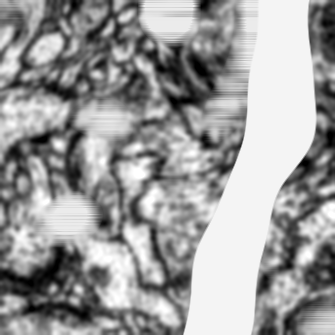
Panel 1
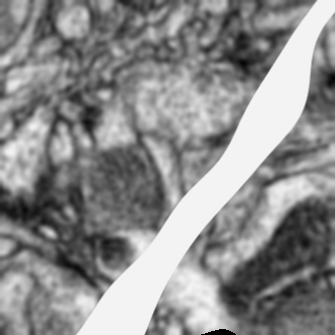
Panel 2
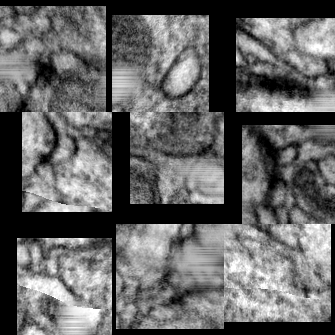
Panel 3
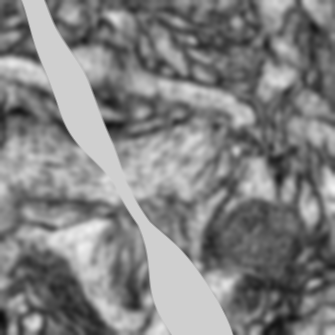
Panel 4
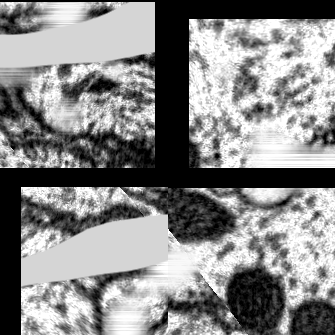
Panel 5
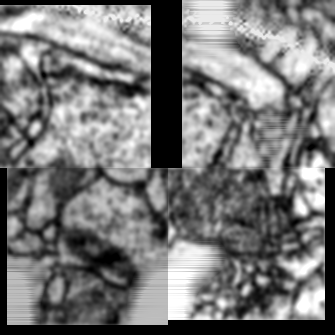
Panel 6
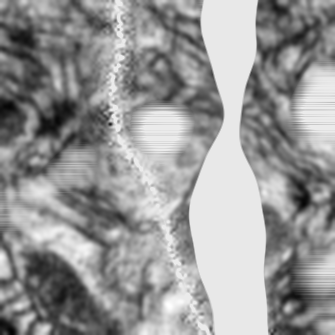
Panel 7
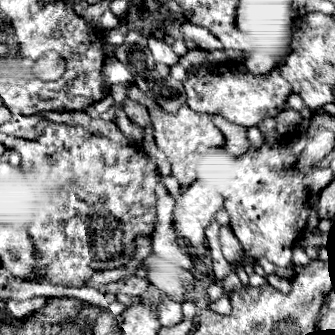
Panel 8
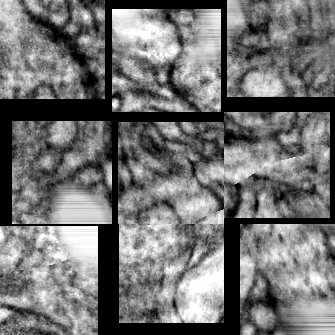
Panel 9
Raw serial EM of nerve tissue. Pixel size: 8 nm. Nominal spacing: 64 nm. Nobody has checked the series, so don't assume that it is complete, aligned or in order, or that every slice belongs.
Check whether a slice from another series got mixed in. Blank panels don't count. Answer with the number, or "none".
5

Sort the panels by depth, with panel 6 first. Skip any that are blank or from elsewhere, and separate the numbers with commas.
6, 4, 2, 7, 1, 9, 3, 8

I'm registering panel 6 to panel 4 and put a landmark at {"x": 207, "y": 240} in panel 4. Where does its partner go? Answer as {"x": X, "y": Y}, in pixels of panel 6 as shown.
{"x": 181, "y": 202}

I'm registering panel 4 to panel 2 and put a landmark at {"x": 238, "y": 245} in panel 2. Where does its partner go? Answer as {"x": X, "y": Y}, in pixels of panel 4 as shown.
{"x": 115, "y": 310}

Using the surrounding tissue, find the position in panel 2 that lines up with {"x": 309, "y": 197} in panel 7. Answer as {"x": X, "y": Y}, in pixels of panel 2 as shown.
{"x": 80, "y": 117}

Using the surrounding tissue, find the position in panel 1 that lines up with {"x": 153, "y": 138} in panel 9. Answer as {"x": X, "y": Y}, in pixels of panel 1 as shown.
{"x": 129, "y": 77}

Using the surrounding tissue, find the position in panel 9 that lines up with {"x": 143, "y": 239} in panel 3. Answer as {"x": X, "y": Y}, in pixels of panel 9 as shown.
{"x": 200, "y": 283}

